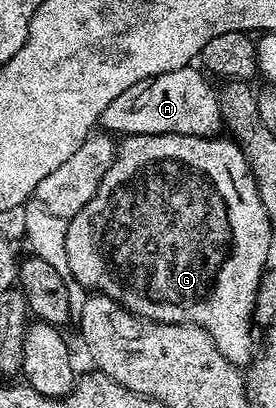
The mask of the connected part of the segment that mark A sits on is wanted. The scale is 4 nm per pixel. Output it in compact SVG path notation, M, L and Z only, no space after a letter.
M195 65L173 69L173 73L161 73L157 77L141 81L125 89L125 93L121 93L121 97L117 97L117 101L113 101L109 109L105 109L101 120L102 130L119 137L165 133L218 136L223 127L223 114L219 108L216 88L214 86L211 88L210 81L212 82Z

